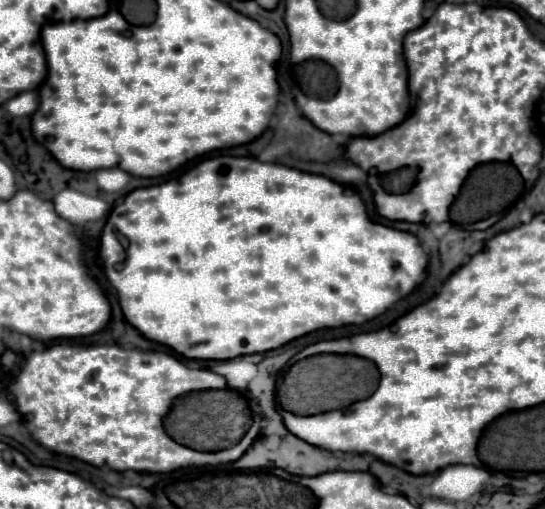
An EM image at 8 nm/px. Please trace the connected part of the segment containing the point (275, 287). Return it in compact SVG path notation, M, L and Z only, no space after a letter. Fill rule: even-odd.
M217 156L207 158L181 176L175 176L163 184L137 188L127 194L125 202L111 210L111 216L101 234L101 264L109 282L119 292L119 304L129 324L133 324L145 338L165 344L187 358L197 360L231 360L245 354L257 354L275 350L295 338L321 328L337 328L347 324L365 324L375 316L389 310L399 300L407 298L427 276L429 256L423 250L419 238L411 232L395 230L377 224L369 218L365 202L349 186L329 180L321 174L307 174L283 164L259 162L257 158Z

